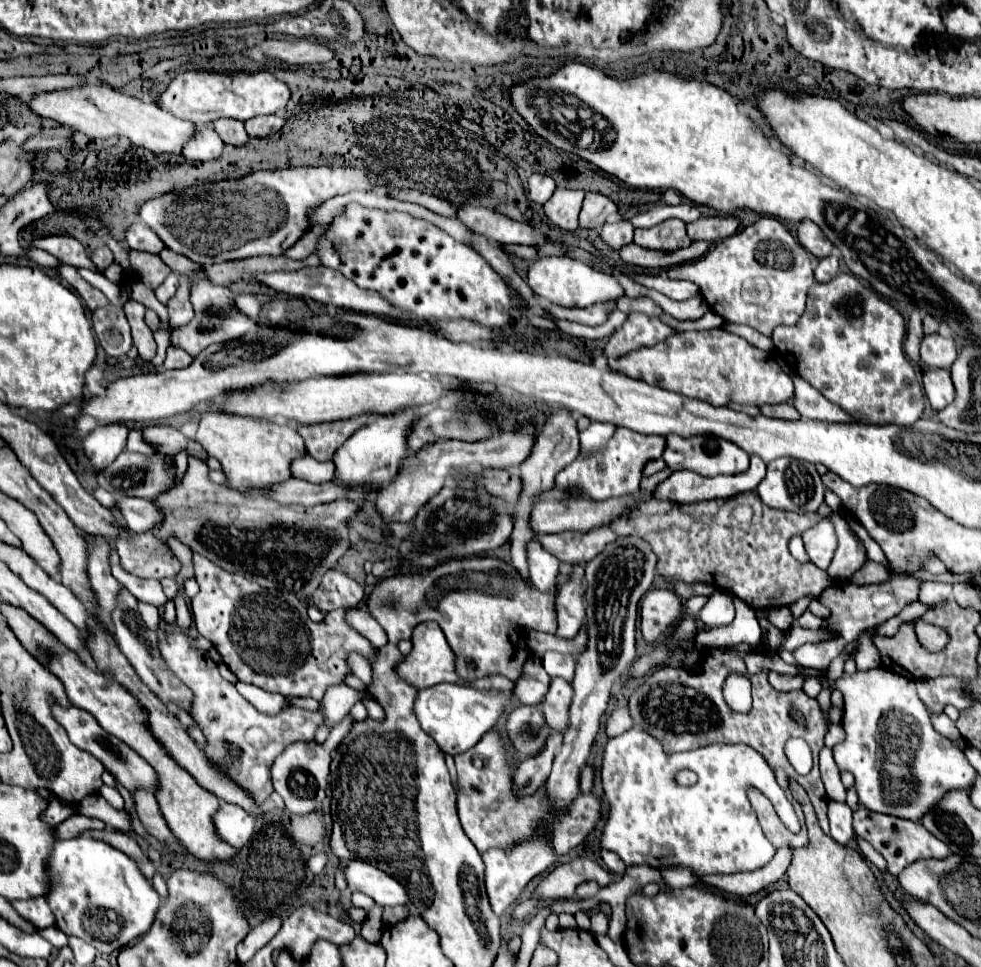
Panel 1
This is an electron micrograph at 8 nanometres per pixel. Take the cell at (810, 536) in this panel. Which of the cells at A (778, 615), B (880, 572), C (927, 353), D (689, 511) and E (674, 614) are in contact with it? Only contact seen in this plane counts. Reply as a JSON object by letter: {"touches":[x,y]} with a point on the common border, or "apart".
{"A":"apart","B":"apart","C":"apart","D":{"touches":[811,526]},"E":"apart"}

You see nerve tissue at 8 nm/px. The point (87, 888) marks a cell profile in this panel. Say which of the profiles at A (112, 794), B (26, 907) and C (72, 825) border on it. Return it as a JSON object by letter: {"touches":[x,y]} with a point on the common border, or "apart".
{"A":"apart","B":{"touches":[50,910]},"C":{"touches":[73,838]}}

